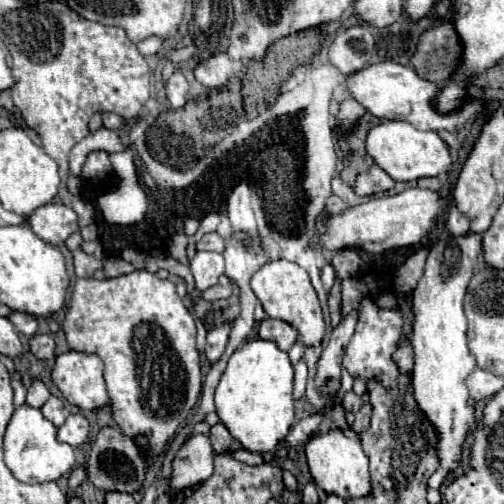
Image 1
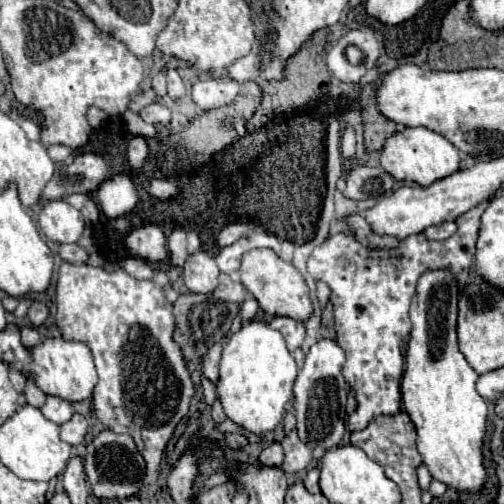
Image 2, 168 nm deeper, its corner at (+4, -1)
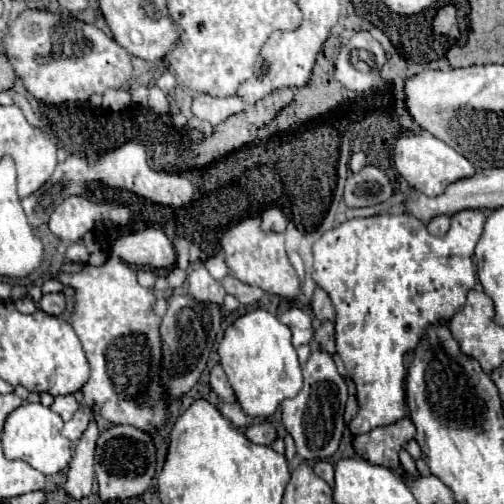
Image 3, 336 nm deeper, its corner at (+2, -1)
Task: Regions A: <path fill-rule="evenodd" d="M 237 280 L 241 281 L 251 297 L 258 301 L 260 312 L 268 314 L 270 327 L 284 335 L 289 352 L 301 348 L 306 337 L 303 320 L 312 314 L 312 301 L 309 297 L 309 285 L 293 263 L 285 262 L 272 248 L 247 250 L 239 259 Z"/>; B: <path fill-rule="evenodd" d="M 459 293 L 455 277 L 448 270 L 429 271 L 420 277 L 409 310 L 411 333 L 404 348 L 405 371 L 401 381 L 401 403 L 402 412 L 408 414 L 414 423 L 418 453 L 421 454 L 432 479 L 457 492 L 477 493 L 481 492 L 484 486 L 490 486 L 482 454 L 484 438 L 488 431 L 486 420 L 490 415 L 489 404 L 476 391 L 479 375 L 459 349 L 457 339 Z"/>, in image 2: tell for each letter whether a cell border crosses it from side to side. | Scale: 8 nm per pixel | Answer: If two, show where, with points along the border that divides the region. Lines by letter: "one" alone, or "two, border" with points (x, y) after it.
A: two, border (268, 318), (275, 315), (288, 315), (302, 321)
B: one

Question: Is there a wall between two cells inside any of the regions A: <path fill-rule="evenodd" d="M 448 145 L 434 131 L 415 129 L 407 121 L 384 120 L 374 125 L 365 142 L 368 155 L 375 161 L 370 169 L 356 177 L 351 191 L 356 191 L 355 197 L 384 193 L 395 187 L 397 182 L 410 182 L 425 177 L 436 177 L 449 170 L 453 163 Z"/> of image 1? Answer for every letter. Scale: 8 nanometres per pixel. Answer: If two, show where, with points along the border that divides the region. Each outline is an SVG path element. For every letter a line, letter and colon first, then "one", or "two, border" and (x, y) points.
A: two, border (375, 164), (386, 171), (397, 181)

